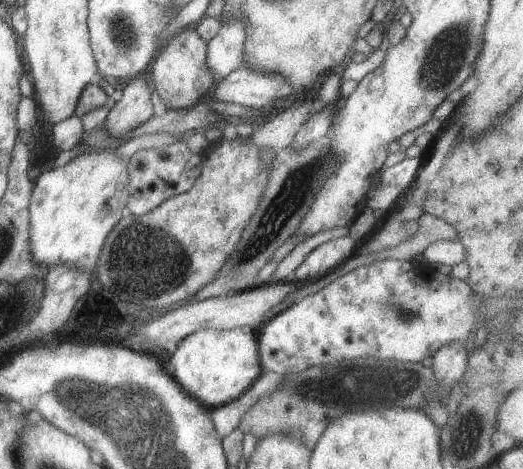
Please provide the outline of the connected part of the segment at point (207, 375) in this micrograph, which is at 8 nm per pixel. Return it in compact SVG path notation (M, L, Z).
M242 328L227 329L220 331L217 329L199 329L180 340L178 347L171 356L171 376L184 388L185 391L193 395L203 406L210 410L215 407L234 401L241 396L263 372L260 365L258 338L256 331L244 332Z

